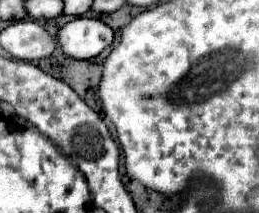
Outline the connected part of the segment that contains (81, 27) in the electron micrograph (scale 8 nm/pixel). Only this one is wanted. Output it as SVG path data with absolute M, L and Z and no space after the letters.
M79 17L61 27L57 39L65 55L73 59L93 59L113 43L113 31L99 19Z

